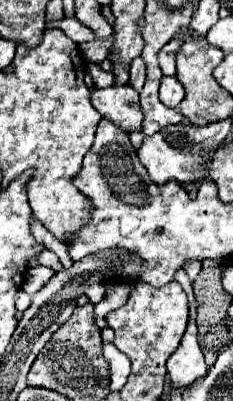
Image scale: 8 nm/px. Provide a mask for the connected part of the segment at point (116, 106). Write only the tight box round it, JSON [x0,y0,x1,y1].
[92,85,144,133]

